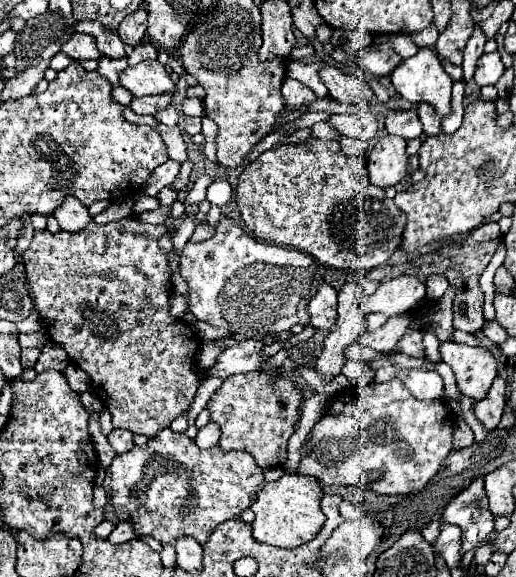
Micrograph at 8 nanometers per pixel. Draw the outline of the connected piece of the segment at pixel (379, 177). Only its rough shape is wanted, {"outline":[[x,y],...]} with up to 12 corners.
{"outline":[[384,136],[368,154],[370,182],[390,188],[408,172],[406,140]]}

